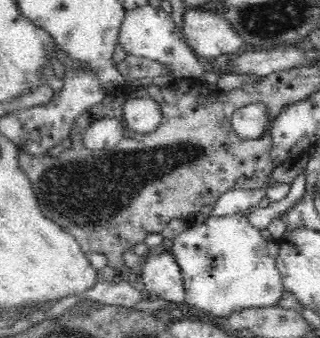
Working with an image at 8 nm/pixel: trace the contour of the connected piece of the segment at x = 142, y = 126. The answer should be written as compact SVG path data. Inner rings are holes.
M150 98L138 102L135 99L126 101L123 105L123 115L126 126L140 134L154 132L163 119L160 105Z

